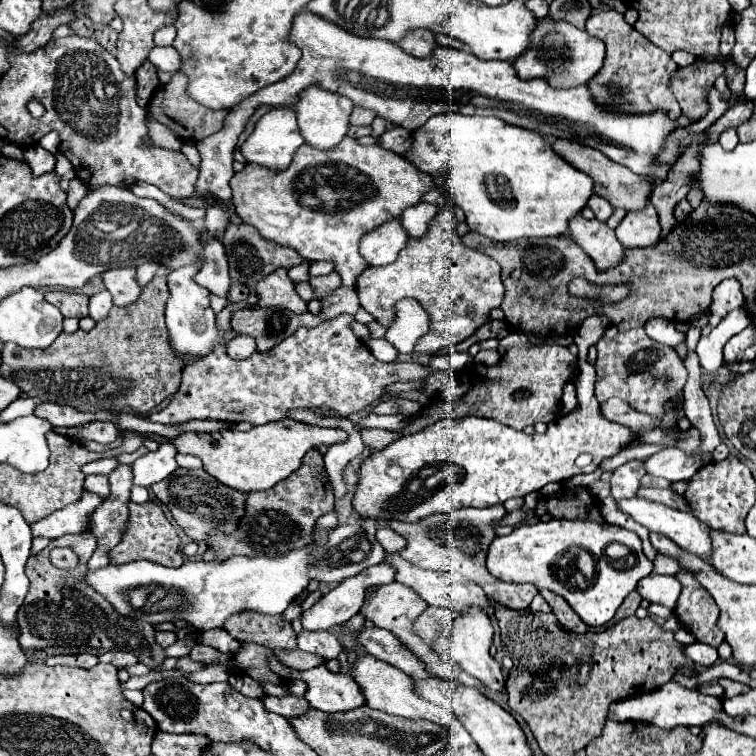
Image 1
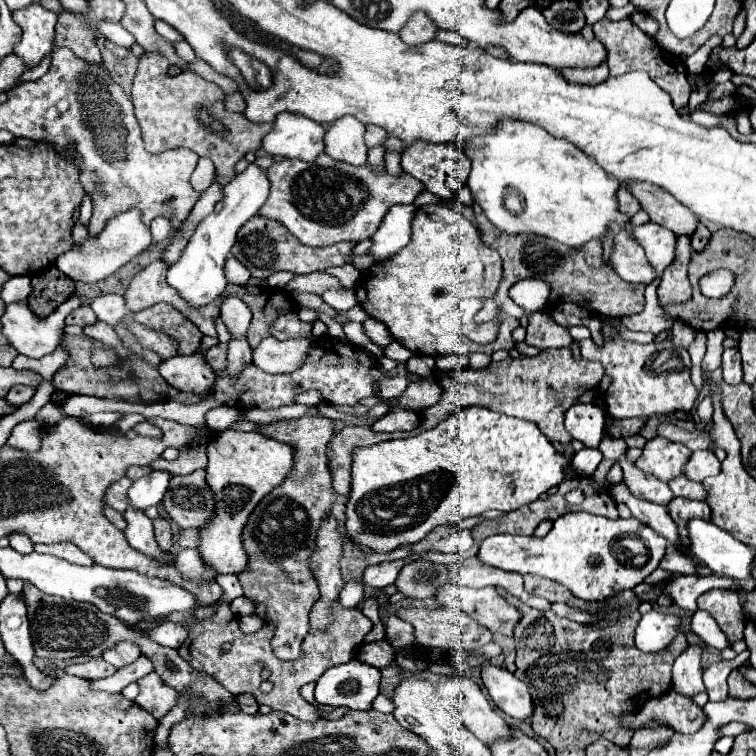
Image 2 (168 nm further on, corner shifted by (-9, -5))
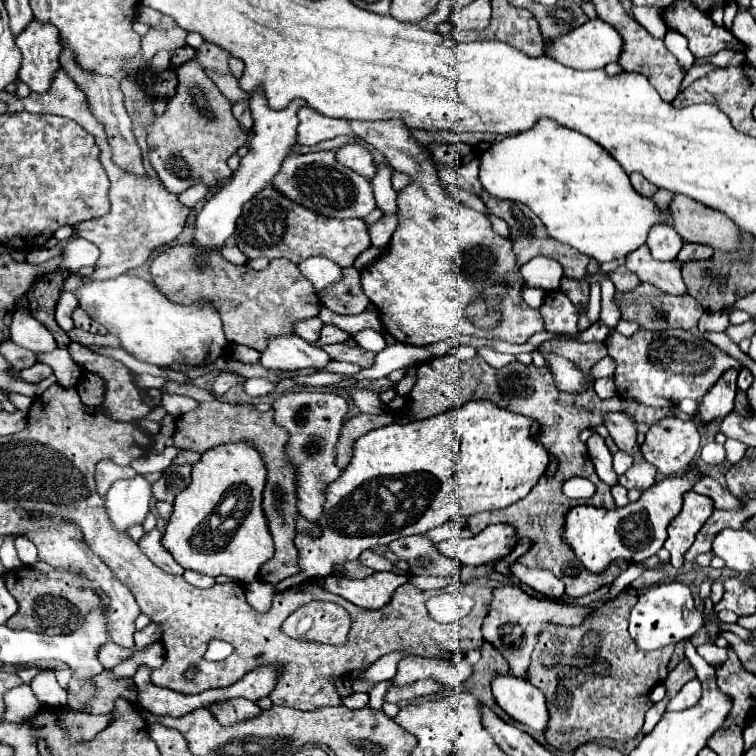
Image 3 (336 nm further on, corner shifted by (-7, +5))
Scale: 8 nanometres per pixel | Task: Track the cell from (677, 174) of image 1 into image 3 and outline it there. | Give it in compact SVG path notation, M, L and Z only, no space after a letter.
M641 284L637 290L633 290L629 294L615 294L615 302L621 308L621 314L625 320L635 320L641 328L647 328L647 330L667 330L667 328L695 330L697 322L703 314L701 306L697 304L697 300L693 296L689 296L689 294L671 296L649 284Z

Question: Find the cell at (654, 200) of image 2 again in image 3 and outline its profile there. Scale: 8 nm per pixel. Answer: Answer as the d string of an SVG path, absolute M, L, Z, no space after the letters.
M673 194L667 208L669 222L687 242L709 244L723 252L735 250L739 244L739 228L725 214L695 202L689 196Z

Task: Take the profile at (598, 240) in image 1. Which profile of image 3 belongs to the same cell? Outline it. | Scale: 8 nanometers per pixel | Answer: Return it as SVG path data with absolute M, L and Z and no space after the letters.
M647 244L639 246L625 258L625 266L639 276L641 282L649 282L667 294L685 294L687 288L681 278L681 266L673 262L659 262L651 256Z

